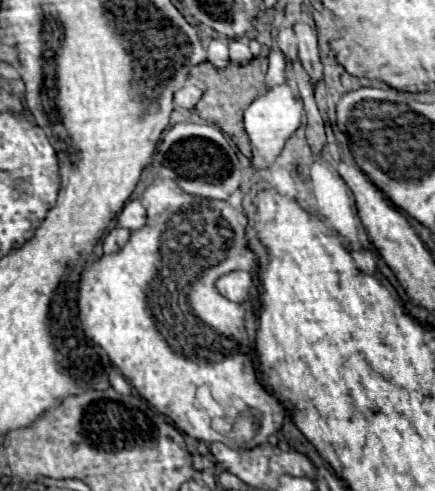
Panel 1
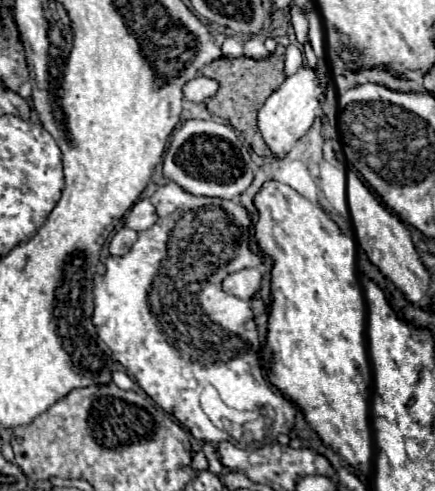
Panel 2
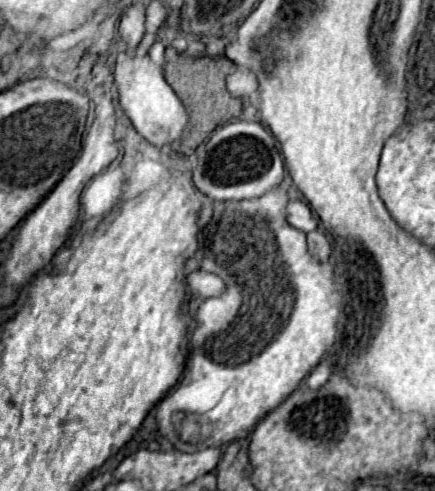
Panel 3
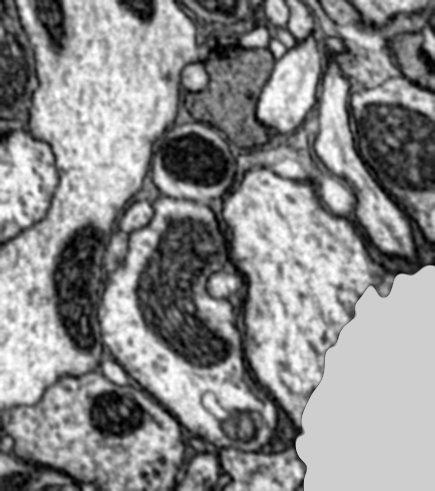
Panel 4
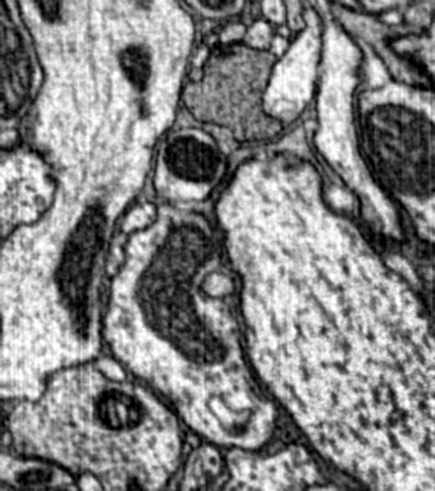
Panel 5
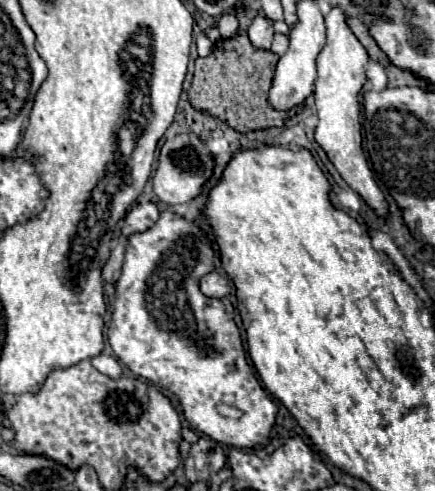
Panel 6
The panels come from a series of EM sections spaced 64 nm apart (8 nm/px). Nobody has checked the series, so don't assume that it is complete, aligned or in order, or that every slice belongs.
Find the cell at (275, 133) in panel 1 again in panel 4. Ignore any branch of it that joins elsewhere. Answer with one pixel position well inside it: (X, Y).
(286, 101)

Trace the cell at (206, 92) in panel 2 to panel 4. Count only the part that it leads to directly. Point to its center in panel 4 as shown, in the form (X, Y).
(194, 78)

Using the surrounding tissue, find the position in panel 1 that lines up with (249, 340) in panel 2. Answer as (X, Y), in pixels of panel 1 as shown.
(238, 341)

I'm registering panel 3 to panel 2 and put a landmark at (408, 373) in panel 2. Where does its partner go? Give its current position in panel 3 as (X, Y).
(10, 371)

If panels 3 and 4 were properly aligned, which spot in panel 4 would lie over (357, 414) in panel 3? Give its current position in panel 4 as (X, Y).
(77, 414)

